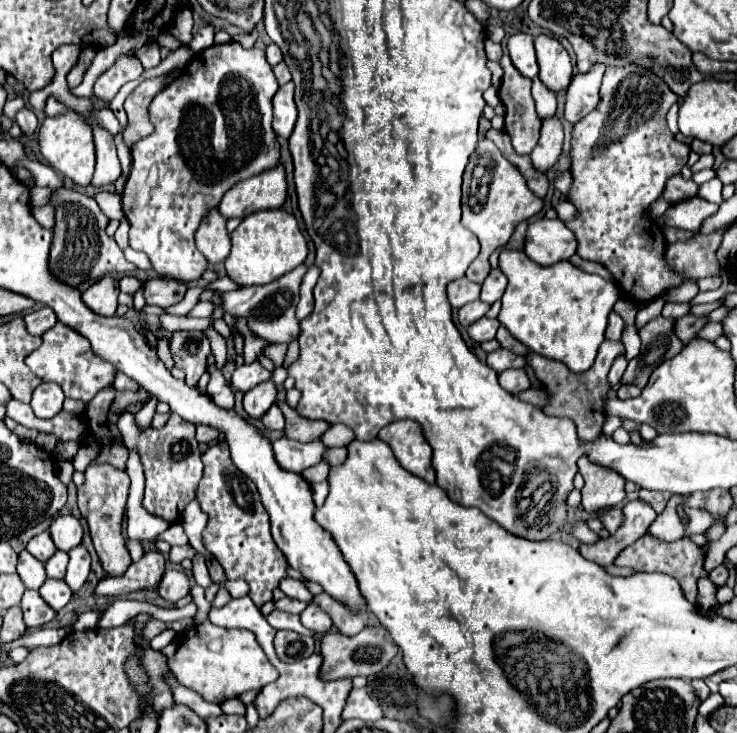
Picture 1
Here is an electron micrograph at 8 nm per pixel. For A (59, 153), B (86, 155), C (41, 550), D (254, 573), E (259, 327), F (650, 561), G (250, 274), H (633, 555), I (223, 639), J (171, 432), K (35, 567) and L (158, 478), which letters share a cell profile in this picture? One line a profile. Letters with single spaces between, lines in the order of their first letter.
A B
C
D
E
F H
G
I
J L
K

